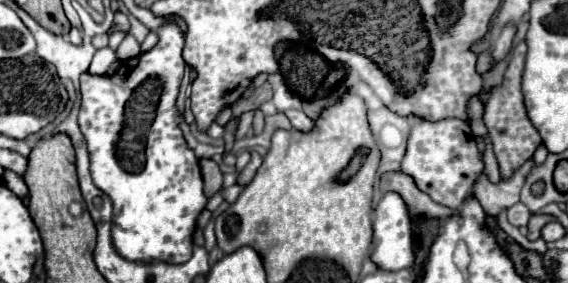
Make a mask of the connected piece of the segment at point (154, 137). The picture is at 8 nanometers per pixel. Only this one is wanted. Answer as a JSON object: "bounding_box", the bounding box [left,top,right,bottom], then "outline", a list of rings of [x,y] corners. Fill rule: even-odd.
{"bounding_box":[79,22,207,264],"outline":[[[167,22],[159,26],[157,36],[159,36],[159,42],[149,52],[149,60],[147,60],[147,54],[141,54],[139,58],[127,60],[113,76],[93,76],[93,74],[81,76],[83,100],[81,100],[79,120],[81,120],[81,132],[85,134],[87,148],[91,154],[93,182],[113,202],[113,224],[117,232],[111,232],[111,240],[115,250],[123,258],[133,262],[149,264],[151,260],[161,260],[169,264],[183,264],[191,258],[195,220],[205,208],[207,198],[203,194],[199,160],[193,154],[193,150],[187,146],[181,129],[175,129],[178,128],[179,123],[174,122],[179,116],[176,100],[181,78],[185,72],[185,62],[181,58],[185,34],[177,22]],[[145,80],[151,80],[149,94],[137,96],[135,92],[143,86]]]}

